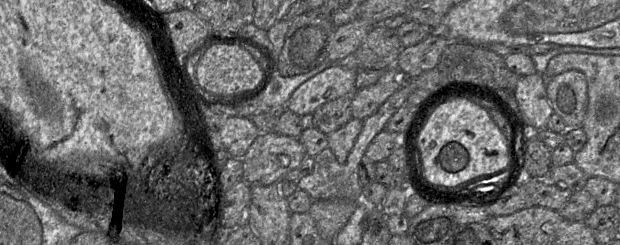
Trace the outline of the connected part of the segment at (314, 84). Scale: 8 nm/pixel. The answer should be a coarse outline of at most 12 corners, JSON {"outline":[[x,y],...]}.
{"outline":[[333,64],[302,83],[286,109],[303,116],[352,96],[357,70]]}

